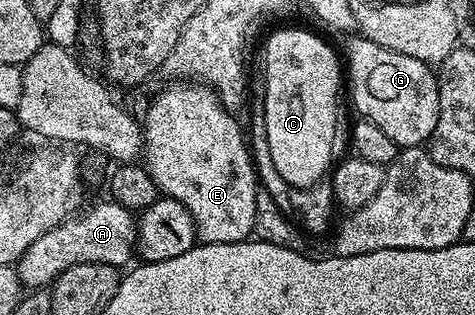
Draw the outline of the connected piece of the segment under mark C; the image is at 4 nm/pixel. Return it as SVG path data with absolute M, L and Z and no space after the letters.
M299 27L274 31L266 36L267 44L265 39L261 47L269 157L273 157L277 173L281 173L289 185L312 187L333 167L331 154L335 151L335 110L339 107L341 59L321 36L311 31L302 31Z

